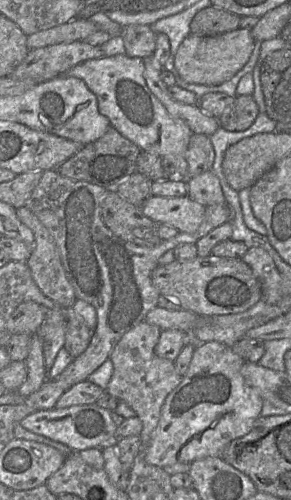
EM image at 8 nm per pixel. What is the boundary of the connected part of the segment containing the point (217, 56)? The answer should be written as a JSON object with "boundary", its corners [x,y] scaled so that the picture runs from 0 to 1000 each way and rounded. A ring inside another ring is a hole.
{"boundary":[[[818,56],[746,72],[649,68],[619,88],[601,136],[646,166],[749,170],[797,156],[856,120],[876,92],[859,60]]]}

